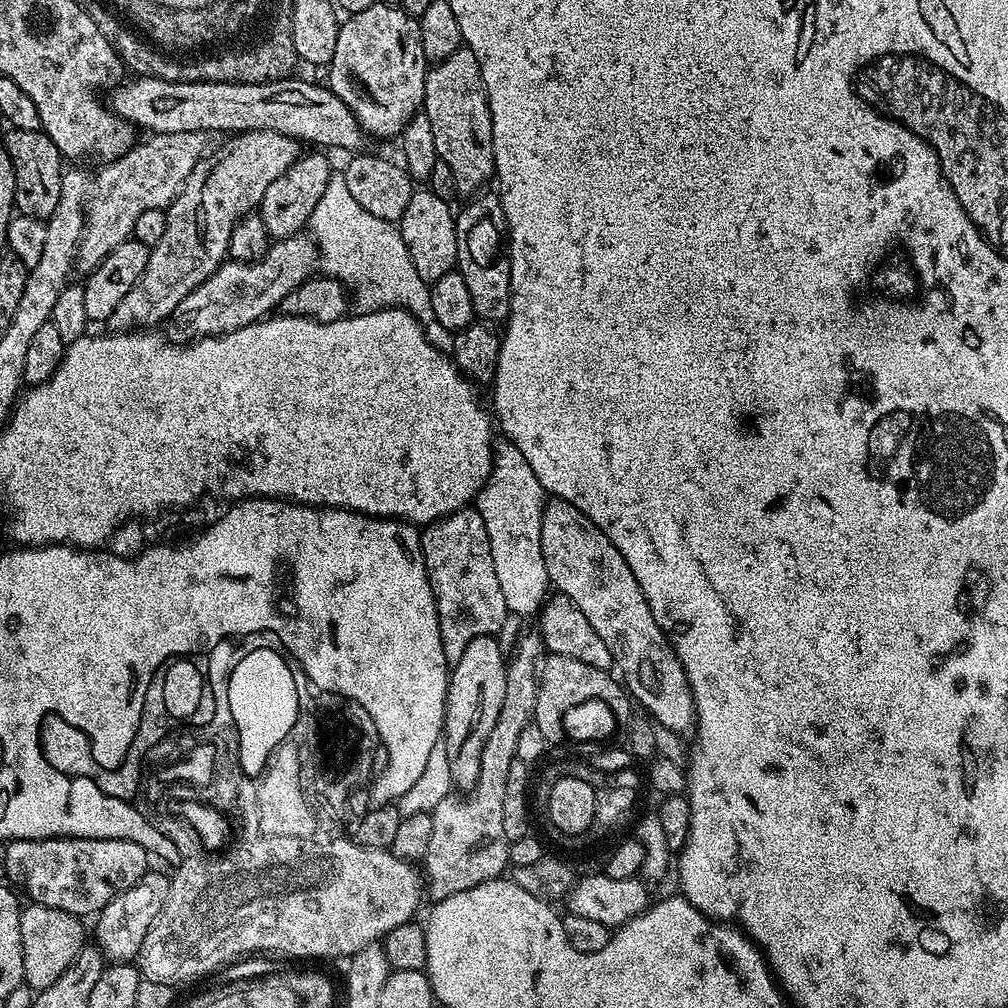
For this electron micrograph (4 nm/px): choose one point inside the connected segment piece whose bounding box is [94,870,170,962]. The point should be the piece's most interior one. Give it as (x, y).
(121, 927)

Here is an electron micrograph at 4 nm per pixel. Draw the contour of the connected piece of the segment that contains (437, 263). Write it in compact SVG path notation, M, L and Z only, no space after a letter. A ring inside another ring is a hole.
M429 190L413 191L410 202L398 221L398 231L404 240L406 250L414 262L414 270L418 270L418 278L422 278L429 286L442 274L456 268L458 258L458 234L456 218L451 203Z

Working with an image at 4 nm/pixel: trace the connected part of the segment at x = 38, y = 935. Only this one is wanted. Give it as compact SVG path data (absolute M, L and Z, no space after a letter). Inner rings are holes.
M29 903L20 913L20 933L22 934L22 970L24 984L32 990L39 990L58 982L62 974L78 958L85 946L85 921L66 910Z

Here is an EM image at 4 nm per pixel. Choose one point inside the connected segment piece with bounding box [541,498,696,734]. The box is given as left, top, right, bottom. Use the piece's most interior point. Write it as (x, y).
(582, 563)

